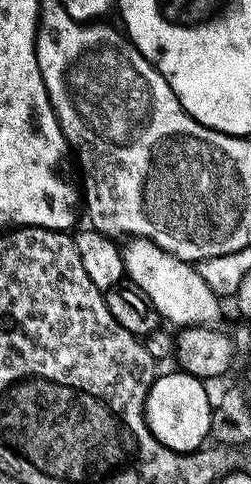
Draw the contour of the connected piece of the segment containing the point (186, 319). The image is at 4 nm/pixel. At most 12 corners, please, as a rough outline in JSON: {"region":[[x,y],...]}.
{"region":[[147,238],[121,247],[125,277],[174,328],[219,321],[219,295]]}

